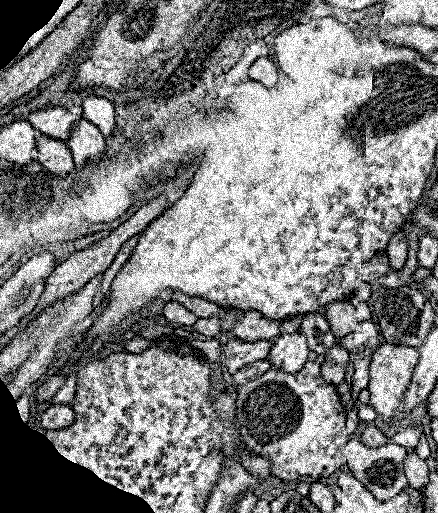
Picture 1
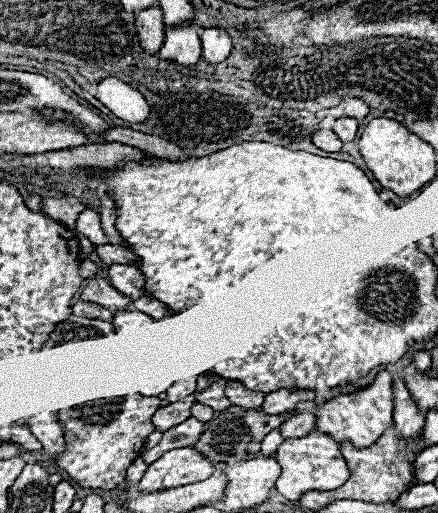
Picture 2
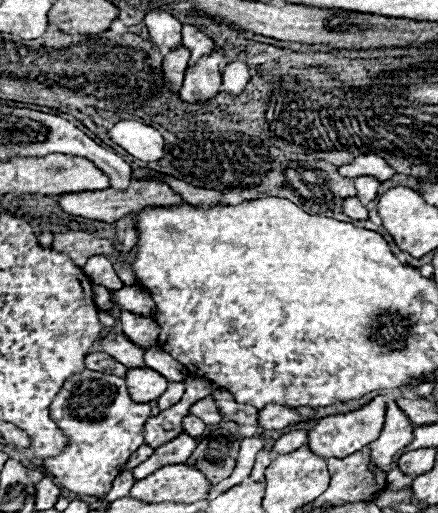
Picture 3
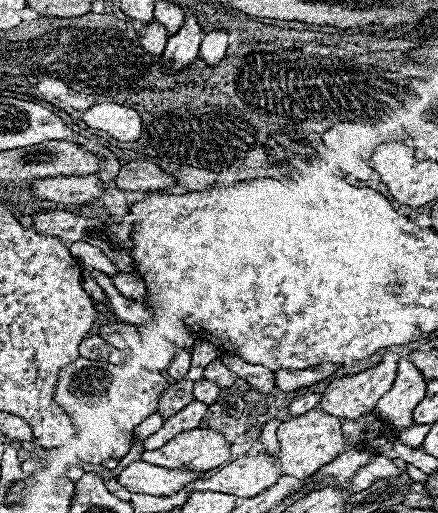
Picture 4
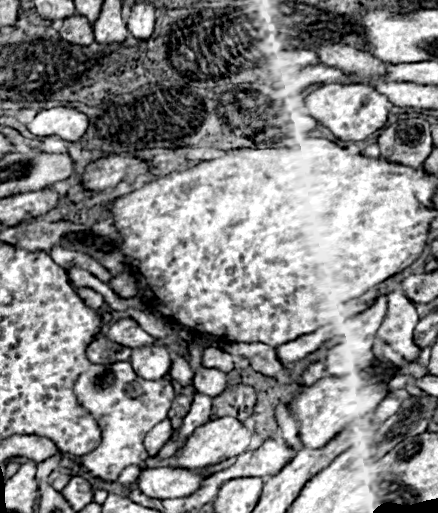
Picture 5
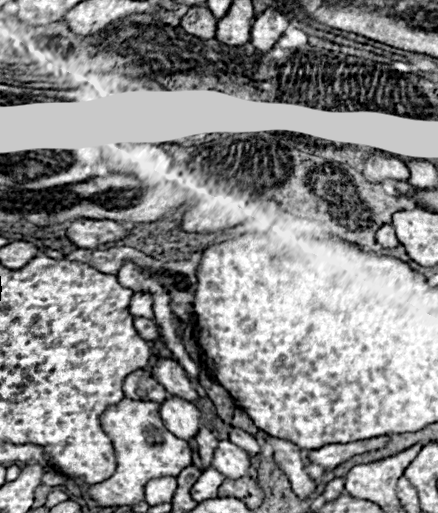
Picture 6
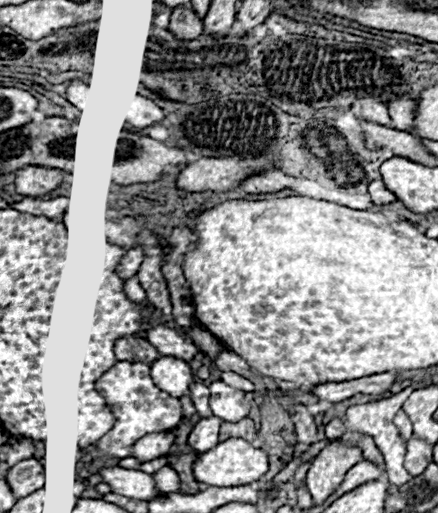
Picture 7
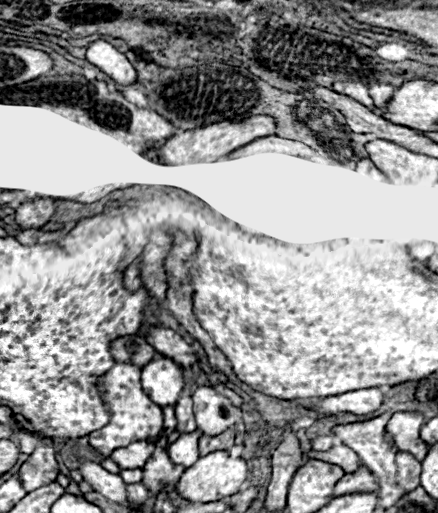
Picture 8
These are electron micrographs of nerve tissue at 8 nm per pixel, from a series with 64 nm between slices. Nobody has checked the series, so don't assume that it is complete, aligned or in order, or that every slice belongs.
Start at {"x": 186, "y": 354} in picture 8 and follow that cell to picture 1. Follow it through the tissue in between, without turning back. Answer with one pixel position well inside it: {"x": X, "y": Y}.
{"x": 238, "y": 354}

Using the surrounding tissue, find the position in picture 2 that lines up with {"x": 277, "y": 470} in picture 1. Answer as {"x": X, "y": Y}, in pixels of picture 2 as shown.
{"x": 55, "y": 445}

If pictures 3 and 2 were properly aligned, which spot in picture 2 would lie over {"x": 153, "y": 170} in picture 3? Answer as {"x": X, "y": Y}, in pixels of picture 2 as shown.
{"x": 138, "y": 133}

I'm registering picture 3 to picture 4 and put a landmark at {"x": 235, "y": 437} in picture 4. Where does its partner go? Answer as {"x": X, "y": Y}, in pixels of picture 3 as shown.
{"x": 223, "y": 475}

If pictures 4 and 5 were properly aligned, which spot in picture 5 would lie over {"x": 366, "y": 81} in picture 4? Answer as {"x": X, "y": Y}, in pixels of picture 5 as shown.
{"x": 294, "y": 12}

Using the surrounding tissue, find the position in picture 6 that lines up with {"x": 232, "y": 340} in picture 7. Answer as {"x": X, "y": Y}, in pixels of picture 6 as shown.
{"x": 245, "y": 397}

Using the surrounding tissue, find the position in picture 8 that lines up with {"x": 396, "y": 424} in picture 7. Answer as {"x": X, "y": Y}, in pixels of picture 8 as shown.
{"x": 381, "y": 441}

